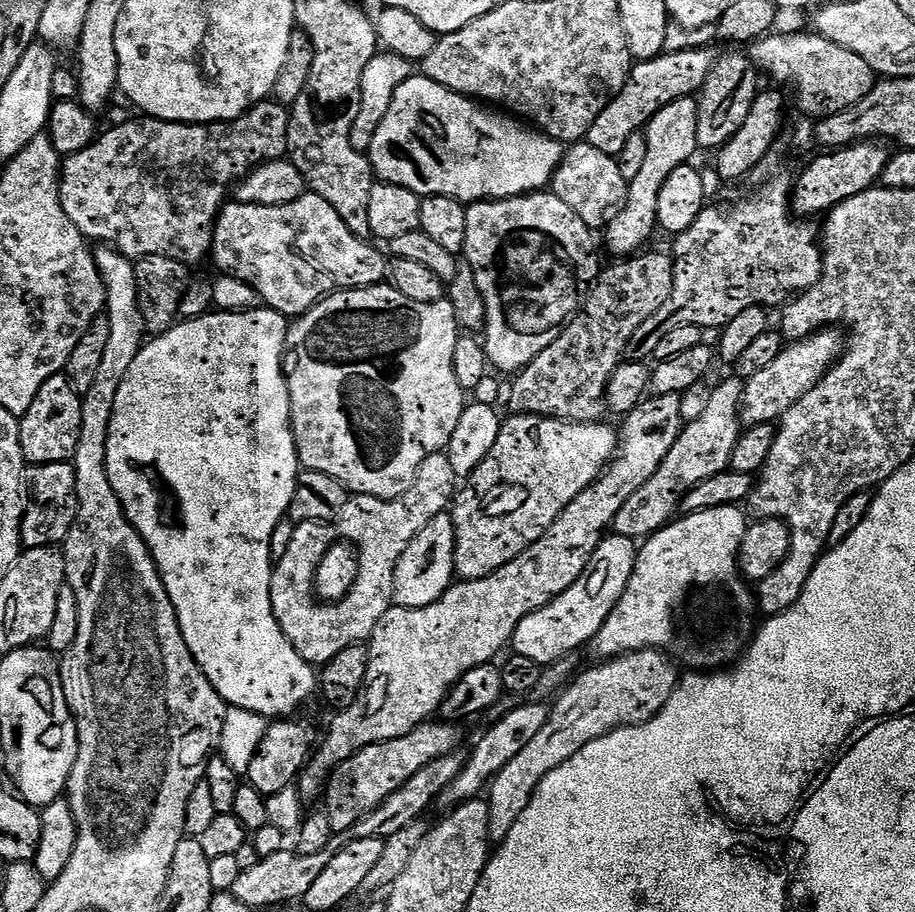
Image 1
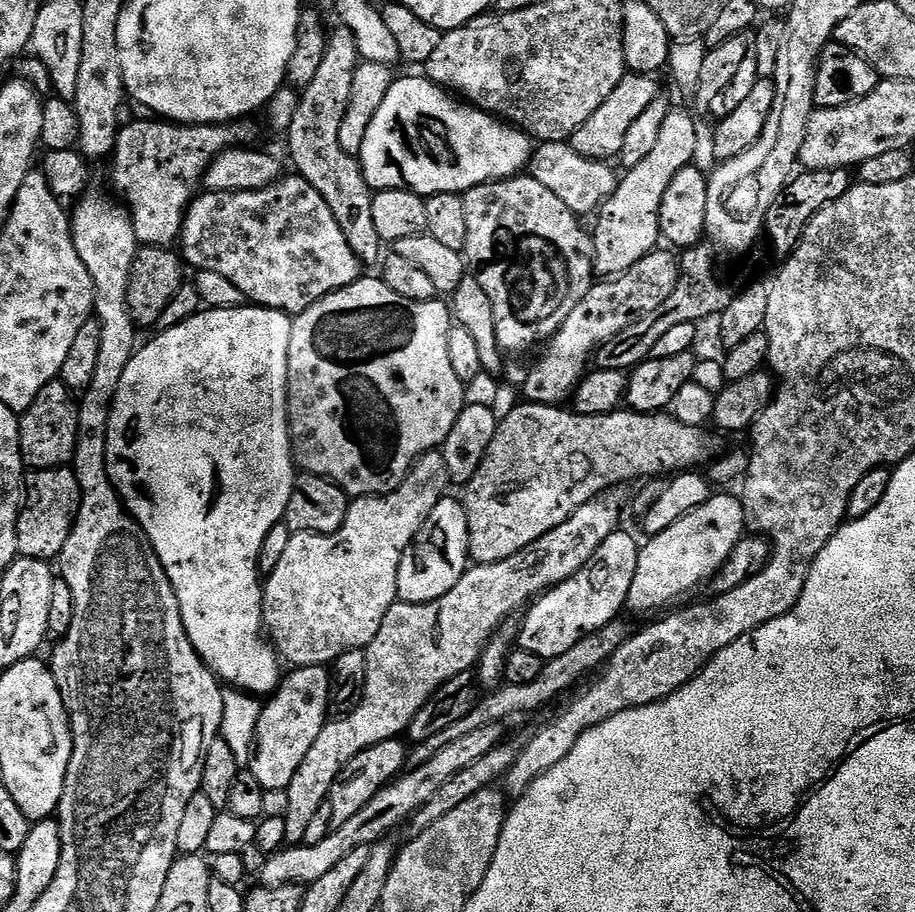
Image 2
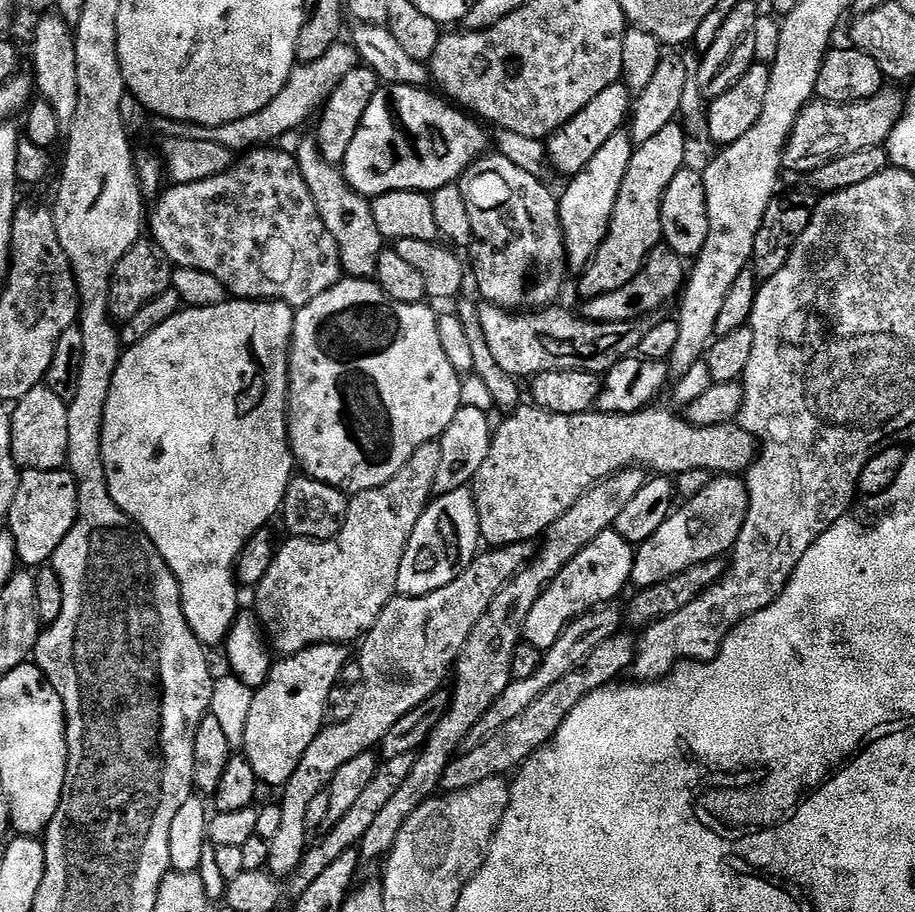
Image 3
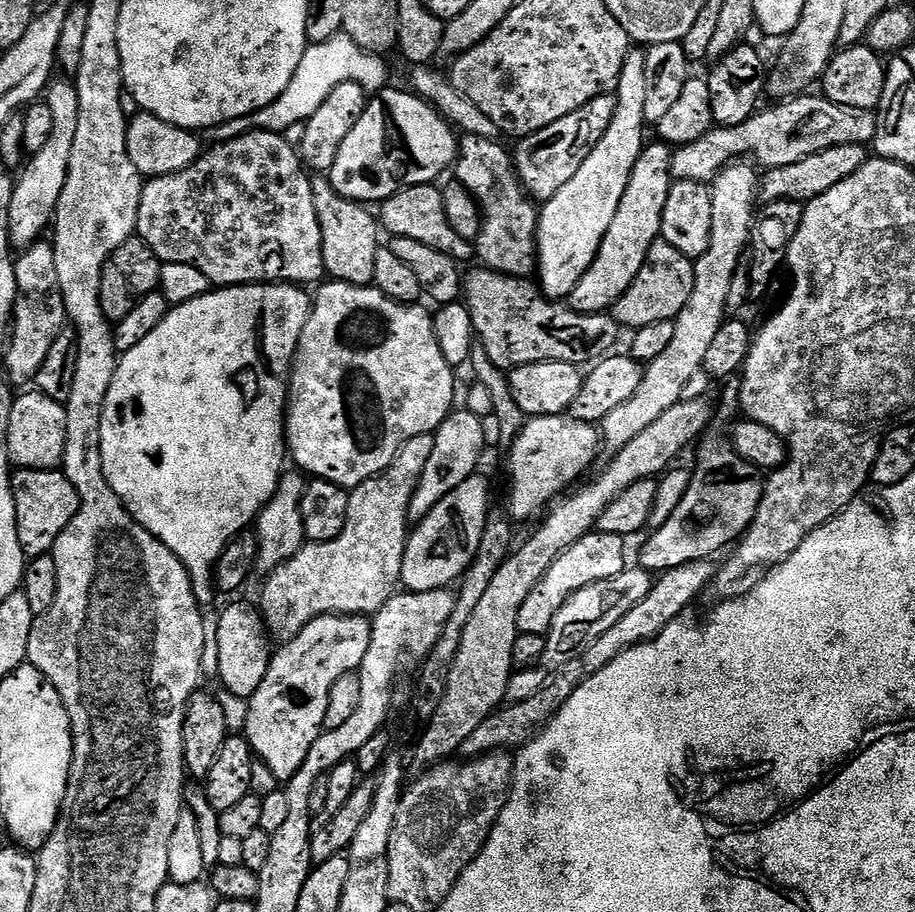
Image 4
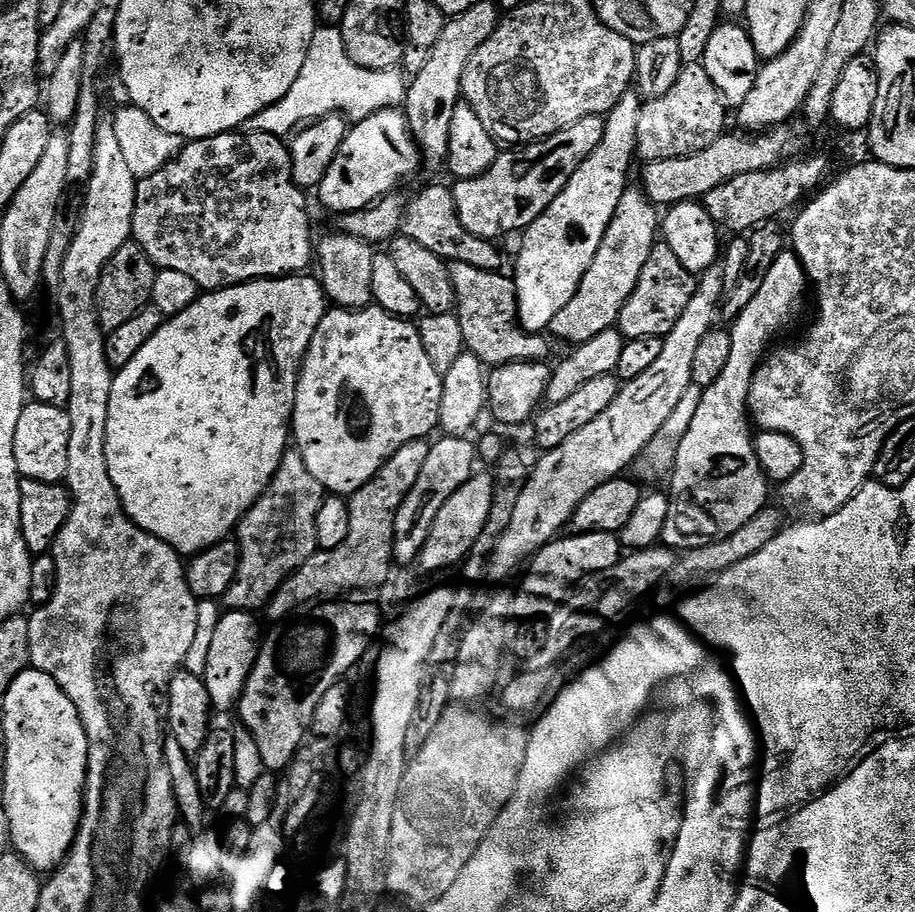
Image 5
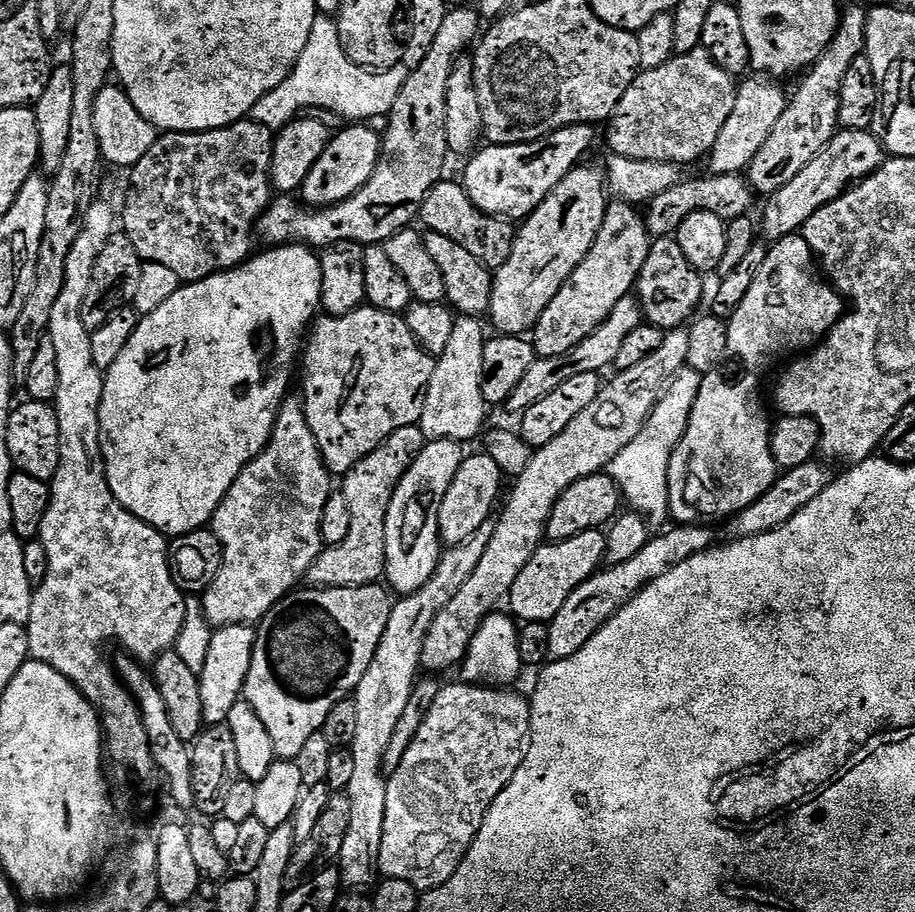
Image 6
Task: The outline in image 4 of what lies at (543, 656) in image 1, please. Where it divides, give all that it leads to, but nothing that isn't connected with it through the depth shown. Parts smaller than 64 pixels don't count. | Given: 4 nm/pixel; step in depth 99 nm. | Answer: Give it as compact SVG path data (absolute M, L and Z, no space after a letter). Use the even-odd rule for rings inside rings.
M591 531L583 536L566 554L562 554L554 562L548 573L542 578L542 582L532 591L530 598L522 604L522 610L518 614L518 626L521 632L526 634L538 634L547 636L552 629L554 618L558 610L567 600L583 588L596 582L614 578L619 572L624 571L625 537L606 534L605 532Z

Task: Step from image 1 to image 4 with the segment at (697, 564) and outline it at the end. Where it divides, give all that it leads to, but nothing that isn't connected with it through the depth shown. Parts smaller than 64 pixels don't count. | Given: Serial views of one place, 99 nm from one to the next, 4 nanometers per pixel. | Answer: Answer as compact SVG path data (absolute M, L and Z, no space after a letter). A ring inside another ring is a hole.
M731 446L704 448L694 472L697 477L686 490L686 498L678 502L678 510L640 548L639 567L659 574L686 562L715 557L724 547L735 545L756 518L762 502L764 480L753 464L746 462Z

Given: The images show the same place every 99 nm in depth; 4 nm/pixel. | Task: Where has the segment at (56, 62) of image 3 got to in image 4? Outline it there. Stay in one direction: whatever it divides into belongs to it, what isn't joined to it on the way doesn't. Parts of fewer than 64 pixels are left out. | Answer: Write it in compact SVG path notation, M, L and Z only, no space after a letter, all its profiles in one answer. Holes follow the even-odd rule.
M53 79L46 89L46 103L50 106L50 115L54 118L54 127L50 138L42 150L31 153L30 159L23 165L12 190L10 206L10 234L13 249L23 250L32 247L41 239L44 231L49 231L53 223L56 207L62 190L66 186L70 150L74 150L74 134L78 131L78 90L71 79Z

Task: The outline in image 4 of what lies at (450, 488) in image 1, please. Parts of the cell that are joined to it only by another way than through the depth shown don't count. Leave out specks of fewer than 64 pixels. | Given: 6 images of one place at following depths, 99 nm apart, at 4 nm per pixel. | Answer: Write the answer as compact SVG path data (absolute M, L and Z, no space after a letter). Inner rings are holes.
M433 433L418 434L418 438L412 438L410 442L406 442L402 446L402 450L398 452L394 458L394 462L385 472L379 472L374 478L370 478L366 482L362 482L358 487L351 489L348 497L348 513L346 514L346 526L342 530L342 534L338 534L338 538L334 538L330 542L322 542L321 544L309 543L307 546L300 548L298 554L294 558L290 558L282 566L278 566L274 571L267 573L264 589L260 592L260 602L258 608L263 615L264 627L267 634L273 641L287 642L292 640L301 630L319 616L366 616L371 617L379 612L387 600L391 600L400 584L400 571L402 570L402 558L404 551L408 545L410 535L410 521L408 511L410 504L414 498L414 492L418 490L418 484L422 478L422 472L426 470L426 464L430 462L430 454L434 454L434 442L436 441Z

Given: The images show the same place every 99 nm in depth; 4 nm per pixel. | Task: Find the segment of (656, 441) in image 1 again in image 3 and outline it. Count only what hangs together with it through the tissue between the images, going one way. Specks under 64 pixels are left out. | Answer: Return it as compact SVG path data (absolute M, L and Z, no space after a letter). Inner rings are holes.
M531 543L507 544L505 548L481 551L465 572L457 580L450 582L450 586L442 590L434 590L425 596L397 595L385 606L378 622L370 629L367 636L363 637L359 645L361 648L358 663L364 675L364 686L351 716L347 720L332 722L321 728L314 742L310 742L306 754L302 754L302 762L298 762L298 770L294 770L291 778L284 783L282 789L284 797L278 800L282 810L282 827L269 843L269 860L266 867L268 872L277 878L288 878L297 871L310 844L310 833L306 824L310 802L314 801L320 791L327 789L332 783L334 774L338 774L338 770L342 770L342 766L346 766L350 758L358 758L358 754L373 751L400 718L410 714L410 710L414 710L422 702L426 702L426 698L430 698L445 687L444 679L447 676L449 679L474 626L478 626L478 622L486 614L486 610L490 610L490 604L494 602L494 598L498 598L502 589L532 561L534 555L532 547Z

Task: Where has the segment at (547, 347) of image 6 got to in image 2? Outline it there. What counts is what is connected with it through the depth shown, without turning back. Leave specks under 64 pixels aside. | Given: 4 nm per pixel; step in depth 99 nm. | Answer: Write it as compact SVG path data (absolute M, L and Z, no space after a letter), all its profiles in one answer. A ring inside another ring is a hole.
M672 110L659 131L654 150L638 166L627 169L623 173L625 176L619 177L612 195L600 205L595 217L596 232L594 228L592 236L592 266L597 277L621 276L630 270L630 266L634 266L634 262L642 262L648 252L655 252L661 243L662 194L666 194L666 186L670 186L674 174L689 167L694 158L694 145L697 142L695 124L698 120L691 114Z

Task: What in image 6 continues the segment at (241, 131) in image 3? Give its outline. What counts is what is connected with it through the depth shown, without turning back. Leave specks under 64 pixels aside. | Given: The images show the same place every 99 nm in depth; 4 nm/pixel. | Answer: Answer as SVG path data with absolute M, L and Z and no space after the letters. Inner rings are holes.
M318 14L302 58L292 67L292 72L277 88L270 90L252 107L251 119L273 130L284 128L291 120L297 119L307 108L321 108L324 112L334 112L345 116L348 122L372 122L375 116L387 117L392 111L402 86L406 86L409 69L404 63L387 68L384 72L373 72L354 62L342 50L335 19L328 14Z

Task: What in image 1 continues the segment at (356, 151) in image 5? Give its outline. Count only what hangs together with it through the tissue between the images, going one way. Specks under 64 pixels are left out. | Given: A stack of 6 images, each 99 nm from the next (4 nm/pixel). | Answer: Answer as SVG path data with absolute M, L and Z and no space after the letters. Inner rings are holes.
M414 74L406 82L402 82L402 86L398 86L398 90L394 94L394 102L390 102L390 110L386 114L386 118L382 118L382 126L378 126L366 155L369 164L372 165L373 173L385 184L397 184L406 190L415 192L421 198L425 196L449 196L461 202L475 202L478 200L505 200L511 196L524 196L528 192L539 192L547 189L551 185L552 177L556 175L556 167L564 160L565 151L565 145L561 144L560 141L551 140L543 132L531 126L525 126L519 119L508 114L501 114L499 111L458 94L446 86L438 86L438 82L434 82L422 74Z

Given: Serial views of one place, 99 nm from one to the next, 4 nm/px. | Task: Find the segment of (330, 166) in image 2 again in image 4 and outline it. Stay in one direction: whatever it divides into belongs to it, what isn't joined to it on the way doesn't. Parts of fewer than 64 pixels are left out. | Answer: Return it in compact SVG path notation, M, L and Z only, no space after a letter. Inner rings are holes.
M327 175L312 176L312 193L314 210L318 210L322 230L322 252L327 275L342 284L369 287L374 281L374 258L382 247L382 229L377 217L373 213L371 216L363 203L338 195Z

